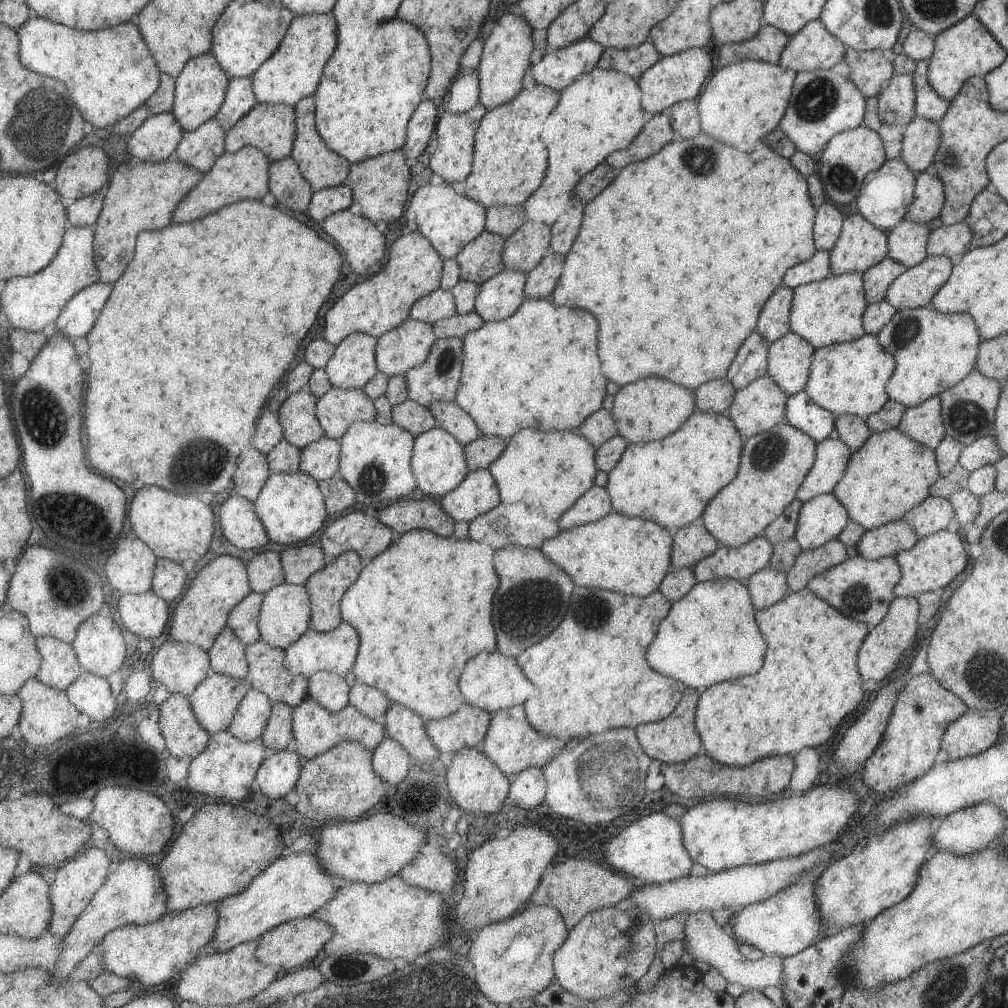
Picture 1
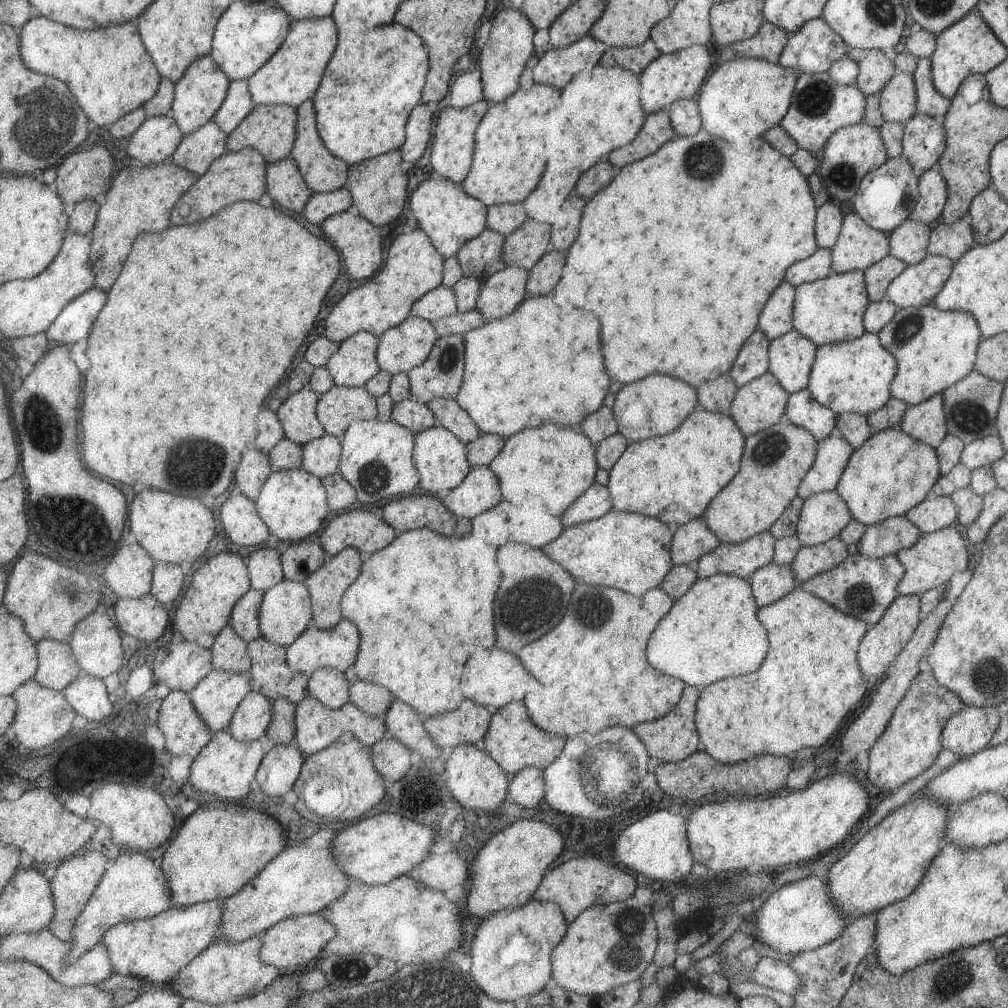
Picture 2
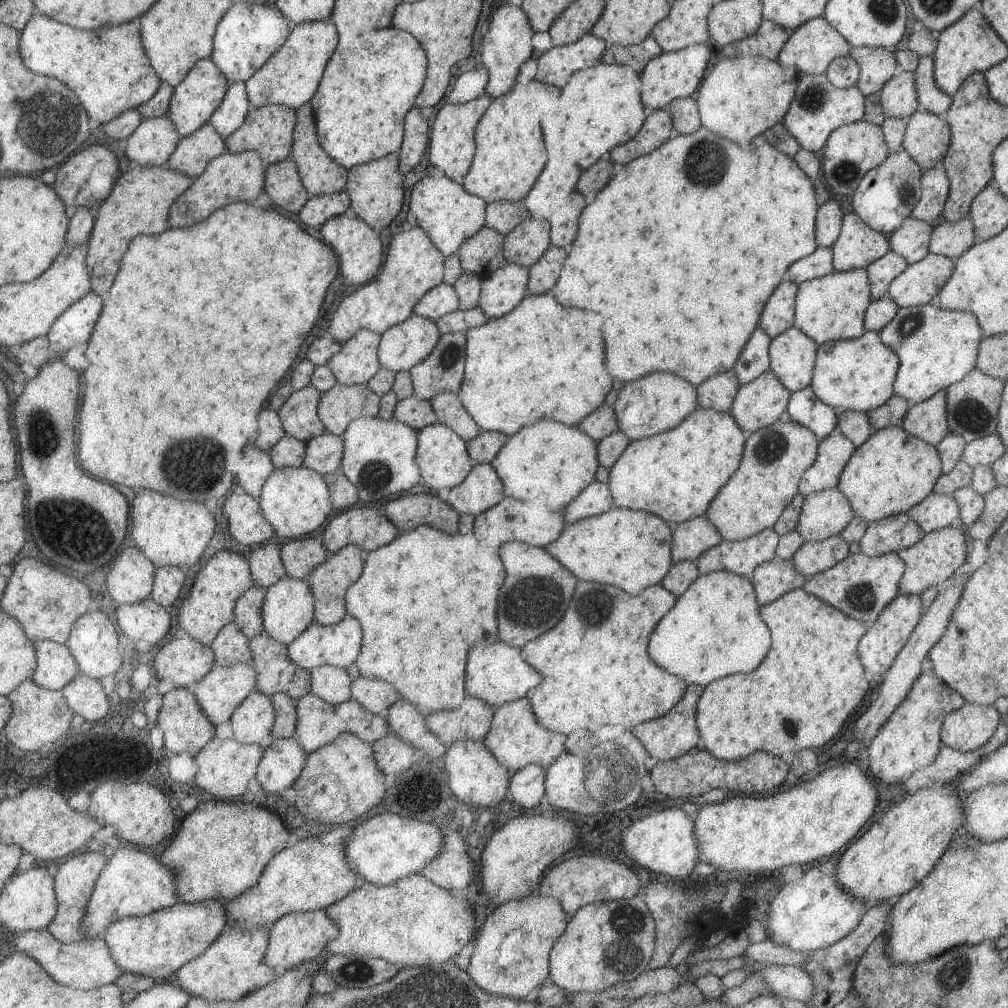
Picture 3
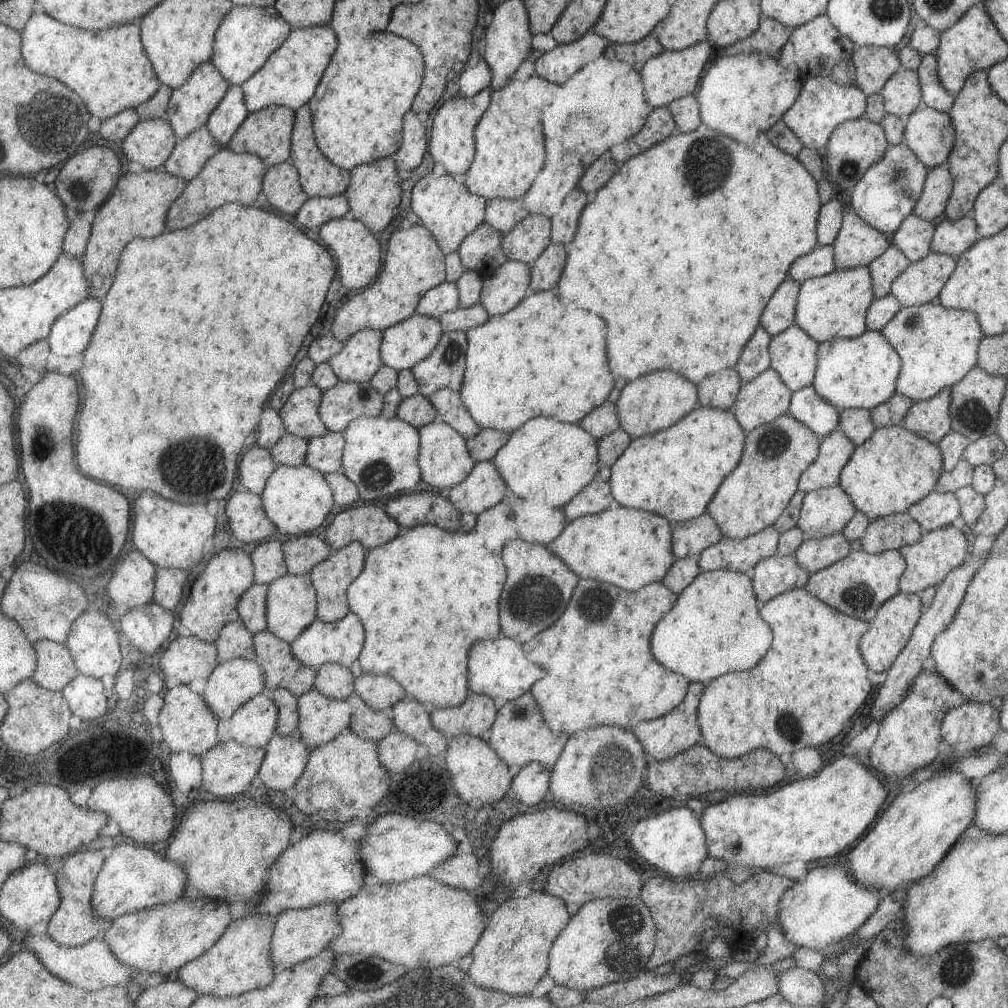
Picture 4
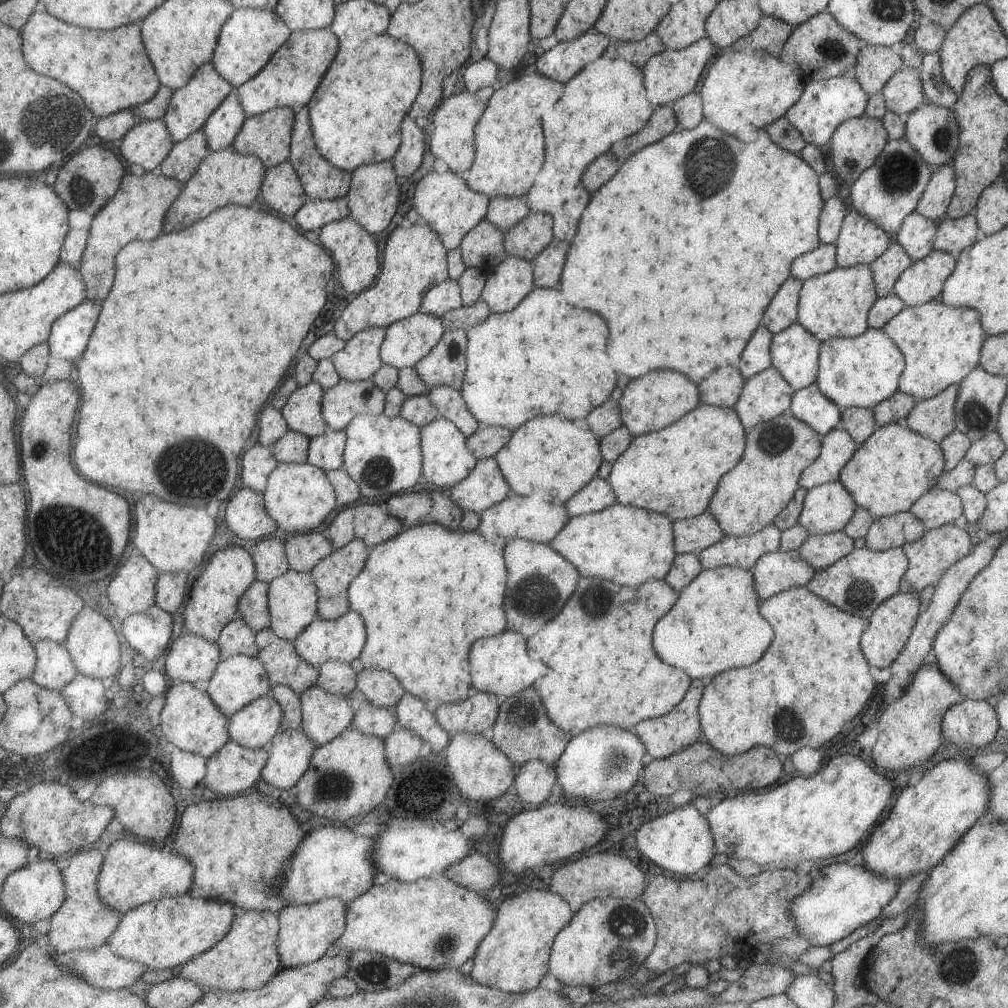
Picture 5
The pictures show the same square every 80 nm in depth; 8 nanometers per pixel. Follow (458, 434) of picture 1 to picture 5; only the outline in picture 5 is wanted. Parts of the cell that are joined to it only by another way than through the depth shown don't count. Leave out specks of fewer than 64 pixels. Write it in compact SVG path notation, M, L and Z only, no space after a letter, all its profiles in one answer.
M433 386L425 396L437 410L438 417L449 420L466 438L479 429L480 425L467 409L460 390L449 386Z

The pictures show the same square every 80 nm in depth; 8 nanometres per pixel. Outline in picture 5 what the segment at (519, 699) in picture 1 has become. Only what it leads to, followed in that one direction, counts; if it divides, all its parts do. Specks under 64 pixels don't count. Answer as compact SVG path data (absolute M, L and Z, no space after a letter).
M505 630L493 638L475 640L469 652L469 665L473 691L503 695L505 698L550 674L549 668L543 662L529 658L525 638L521 638L513 630Z

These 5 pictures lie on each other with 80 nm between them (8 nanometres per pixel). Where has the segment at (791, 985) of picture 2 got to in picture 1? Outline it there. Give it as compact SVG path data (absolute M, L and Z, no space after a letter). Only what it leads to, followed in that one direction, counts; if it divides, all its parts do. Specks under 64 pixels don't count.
M699 910L687 916L683 926L683 938L685 946L683 951L687 952L695 962L706 962L711 968L717 970L727 983L735 983L747 989L762 991L766 987L783 990L783 966L782 958L776 955L764 955L753 962L745 960L739 954L740 945L735 939L723 933L721 927L717 926L707 910Z

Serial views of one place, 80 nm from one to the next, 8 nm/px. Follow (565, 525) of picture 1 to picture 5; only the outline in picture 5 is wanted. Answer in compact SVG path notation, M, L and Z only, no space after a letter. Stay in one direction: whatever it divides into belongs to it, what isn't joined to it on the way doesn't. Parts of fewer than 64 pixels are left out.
M594 477L582 490L573 494L565 502L565 510L569 518L605 510L616 503L611 486L601 478Z

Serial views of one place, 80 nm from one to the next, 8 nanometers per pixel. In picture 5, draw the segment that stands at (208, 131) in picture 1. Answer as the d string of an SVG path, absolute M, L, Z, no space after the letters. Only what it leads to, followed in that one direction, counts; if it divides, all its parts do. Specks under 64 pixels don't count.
M199 130L187 140L175 144L174 150L171 150L159 172L187 184L198 173L203 160L212 152L205 130Z

